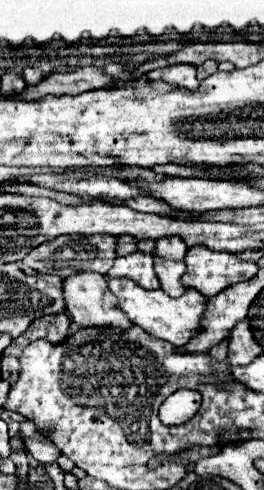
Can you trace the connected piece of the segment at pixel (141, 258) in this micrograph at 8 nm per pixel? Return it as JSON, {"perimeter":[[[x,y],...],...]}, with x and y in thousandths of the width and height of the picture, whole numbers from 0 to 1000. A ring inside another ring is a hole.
{"perimeter":[[[545,514],[462,522],[462,527],[439,527],[409,563],[417,567],[485,567],[553,592],[591,592],[591,588],[606,588],[606,580],[598,580],[598,563],[583,555],[576,535],[583,535],[576,518],[545,518]]]}

